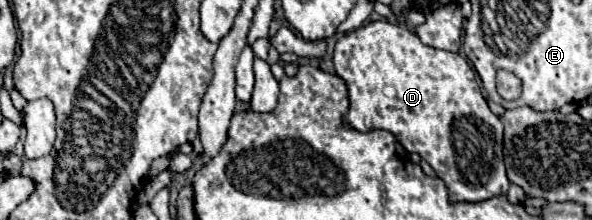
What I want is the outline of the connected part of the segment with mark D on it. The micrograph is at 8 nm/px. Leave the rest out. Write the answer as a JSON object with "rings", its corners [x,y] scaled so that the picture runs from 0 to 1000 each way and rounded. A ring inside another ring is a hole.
{"rings":[[[627,95],[579,159],[566,195],[563,295],[566,332],[590,405],[593,486],[586,559],[603,595],[660,595],[691,695],[708,695],[711,723],[731,759],[738,805],[755,841],[762,923],[809,923],[856,877],[863,832],[856,814],[846,695],[850,559],[823,486],[806,386],[802,323],[775,241],[715,205],[701,150],[654,95]]]}

